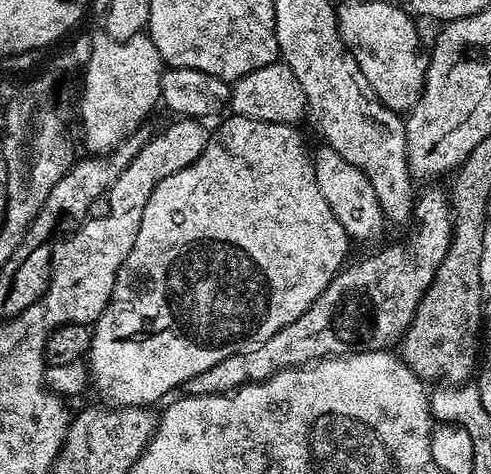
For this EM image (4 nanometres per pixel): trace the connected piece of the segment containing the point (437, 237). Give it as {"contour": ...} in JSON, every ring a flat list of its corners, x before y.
{"contour":[[439,185,428,186,431,188,418,196,419,224,408,233,404,247,387,247,360,263,344,266,297,321,289,321,285,329,277,329,273,337,248,351,225,357,225,361,217,361,213,369,197,373,197,377,185,384,186,394,225,395,238,391,244,384,261,383,291,367,305,367,321,359,364,349,383,349,390,339,398,340,415,316,435,268,439,267,451,243,453,212,448,203,449,195,444,188,442,191,435,186]]}

